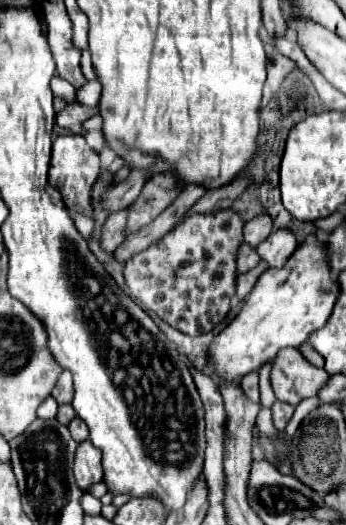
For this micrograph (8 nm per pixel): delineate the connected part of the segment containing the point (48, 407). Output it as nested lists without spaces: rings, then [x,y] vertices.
[[[49,396],[41,406],[39,406],[39,418],[43,418],[43,420],[47,420],[47,418],[55,418],[57,416],[57,402],[55,402],[55,398],[53,396]]]

